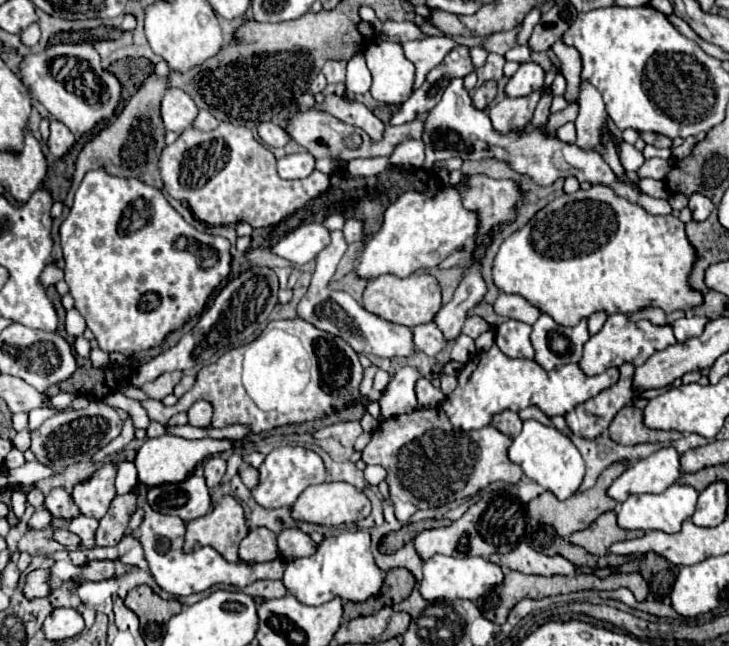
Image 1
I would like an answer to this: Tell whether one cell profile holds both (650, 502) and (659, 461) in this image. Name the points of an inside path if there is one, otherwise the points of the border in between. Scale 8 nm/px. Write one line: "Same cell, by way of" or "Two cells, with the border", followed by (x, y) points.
Two cells, with the border (619, 505), (631, 495), (662, 493), (678, 482)

